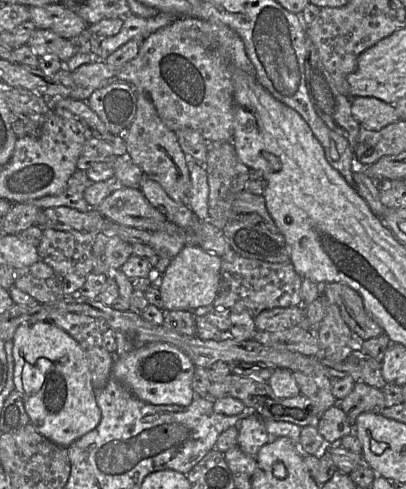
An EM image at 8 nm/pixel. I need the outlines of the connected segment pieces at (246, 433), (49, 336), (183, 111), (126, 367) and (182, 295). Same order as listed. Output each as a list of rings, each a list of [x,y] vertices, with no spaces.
[[[256,413],[243,418],[236,427],[238,429],[238,446],[253,458],[271,440],[263,418]]]
[[[51,321],[20,325],[11,341],[14,390],[23,396],[30,424],[61,447],[68,447],[95,429],[101,411],[95,398],[90,364],[80,344]]]
[[[179,16],[174,21],[158,31],[152,33],[148,37],[142,40],[141,46],[139,48],[137,56],[125,64],[121,68],[111,68],[106,63],[103,62],[93,62],[90,64],[82,65],[76,70],[74,70],[72,74],[72,91],[70,93],[70,97],[75,100],[87,101],[87,99],[91,96],[91,94],[100,88],[106,87],[112,83],[116,82],[124,82],[128,83],[135,88],[141,89],[144,91],[152,103],[154,104],[157,114],[163,123],[172,131],[177,132],[182,129],[192,129],[201,133],[203,138],[210,144],[210,146],[227,142],[231,140],[233,134],[233,124],[234,124],[234,115],[233,115],[233,72],[236,70],[240,70],[246,72],[248,74],[254,74],[254,69],[252,64],[250,63],[245,50],[243,43],[237,33],[229,28],[228,26],[221,24],[219,22],[214,22],[211,20],[204,20],[195,16]]]
[[[154,342],[124,356],[115,357],[112,375],[143,402],[188,406],[196,396],[193,390],[195,369],[191,358],[176,346],[166,342]]]
[[[186,245],[171,261],[159,281],[164,309],[190,311],[212,304],[217,296],[222,258],[196,245]]]

